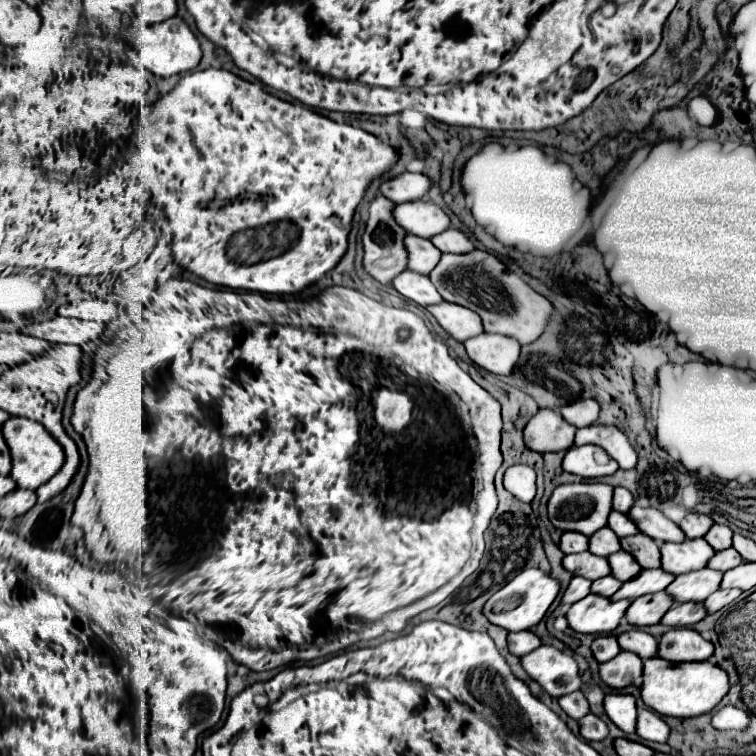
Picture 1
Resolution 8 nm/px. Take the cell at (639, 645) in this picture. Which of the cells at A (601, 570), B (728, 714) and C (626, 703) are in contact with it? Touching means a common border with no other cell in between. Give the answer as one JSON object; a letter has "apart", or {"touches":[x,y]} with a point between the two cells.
{"A":"apart","B":"apart","C":"apart"}

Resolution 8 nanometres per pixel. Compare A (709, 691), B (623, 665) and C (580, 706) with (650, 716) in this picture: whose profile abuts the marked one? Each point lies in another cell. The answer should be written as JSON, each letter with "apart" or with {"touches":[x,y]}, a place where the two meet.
{"A":{"touches":[655,711]},"B":"apart","C":"apart"}

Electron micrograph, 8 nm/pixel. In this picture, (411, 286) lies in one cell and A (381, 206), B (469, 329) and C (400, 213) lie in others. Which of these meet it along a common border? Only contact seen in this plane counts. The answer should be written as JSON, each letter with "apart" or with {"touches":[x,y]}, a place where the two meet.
{"A":{"touches":[397,274]},"B":{"touches":[435,304]},"C":"apart"}

